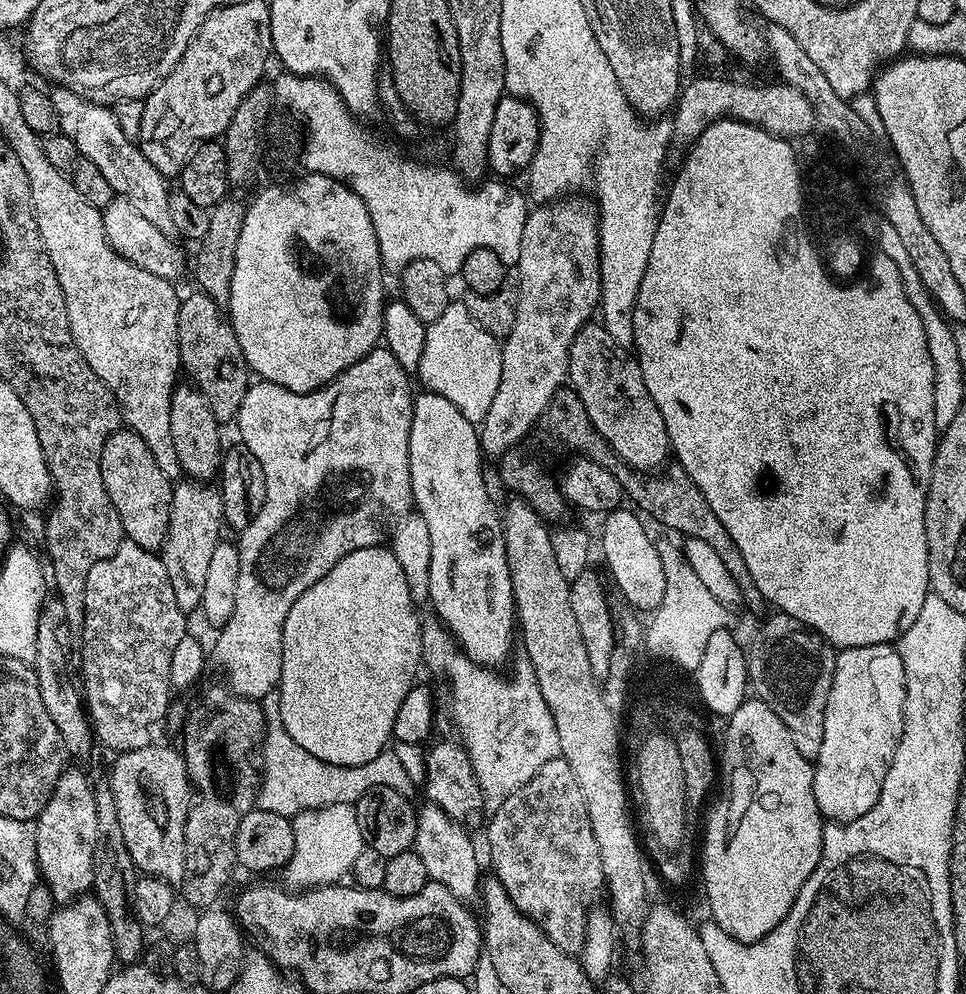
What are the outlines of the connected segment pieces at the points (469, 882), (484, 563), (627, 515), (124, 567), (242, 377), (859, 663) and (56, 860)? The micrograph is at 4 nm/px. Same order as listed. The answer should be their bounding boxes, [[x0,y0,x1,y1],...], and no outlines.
[[414,803,482,902],[410,390,518,669],[598,508,666,606],[80,539,189,754],[178,290,250,422],[814,644,906,824],[34,767,98,906]]

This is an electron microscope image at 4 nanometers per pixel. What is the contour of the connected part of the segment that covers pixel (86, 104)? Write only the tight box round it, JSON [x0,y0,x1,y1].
[50,86,175,237]

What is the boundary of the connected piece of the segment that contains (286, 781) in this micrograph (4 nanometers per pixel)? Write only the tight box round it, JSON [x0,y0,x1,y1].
[256,691,412,817]

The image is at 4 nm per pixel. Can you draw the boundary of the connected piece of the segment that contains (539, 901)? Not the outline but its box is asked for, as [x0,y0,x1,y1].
[488,758,605,953]

